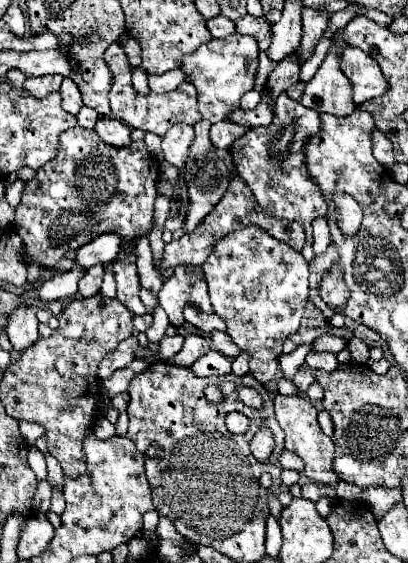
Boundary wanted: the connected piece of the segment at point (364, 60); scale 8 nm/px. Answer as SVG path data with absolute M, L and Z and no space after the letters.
M345 47L341 53L341 69L345 69L345 75L353 81L353 101L357 105L389 91L389 83L377 61L361 49Z

